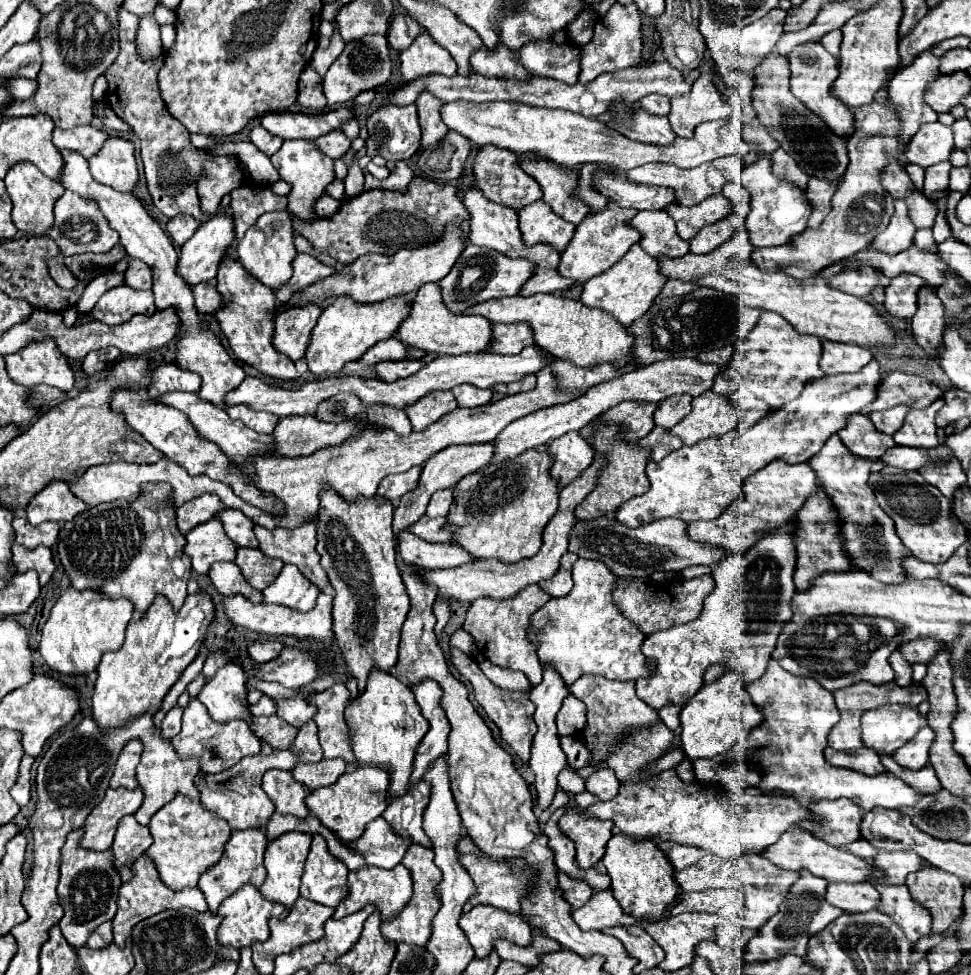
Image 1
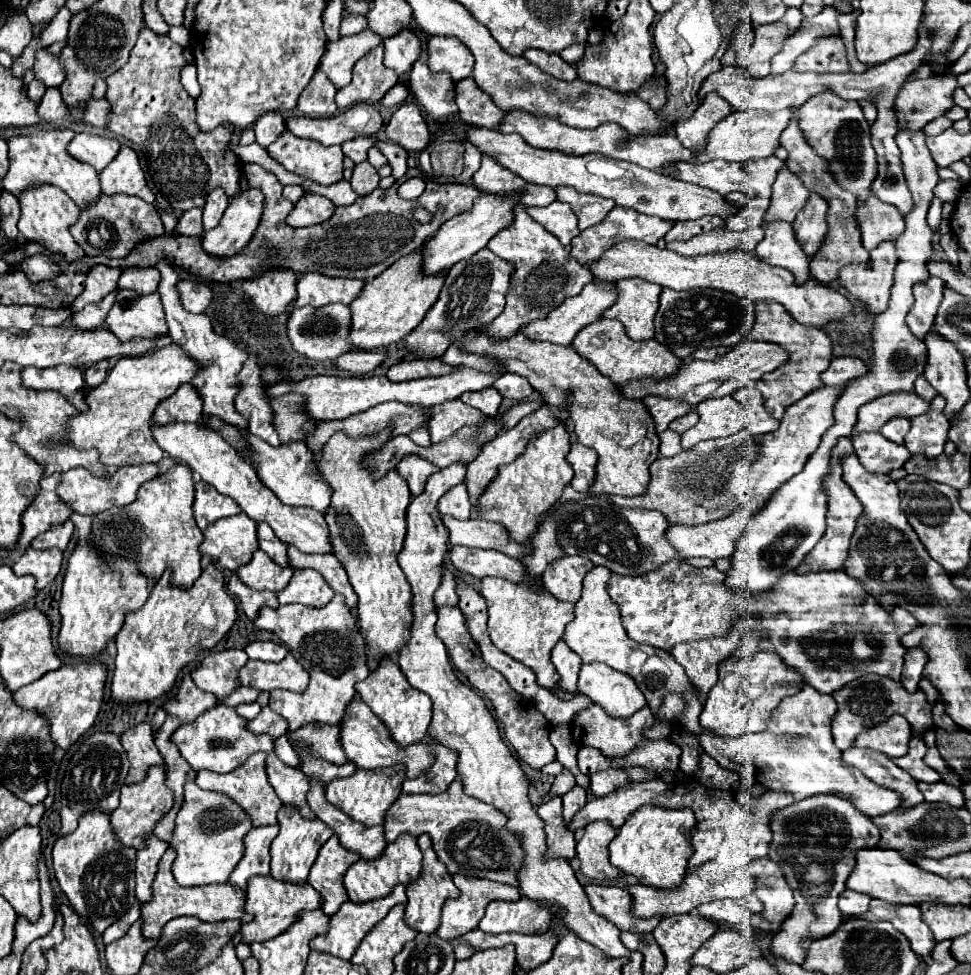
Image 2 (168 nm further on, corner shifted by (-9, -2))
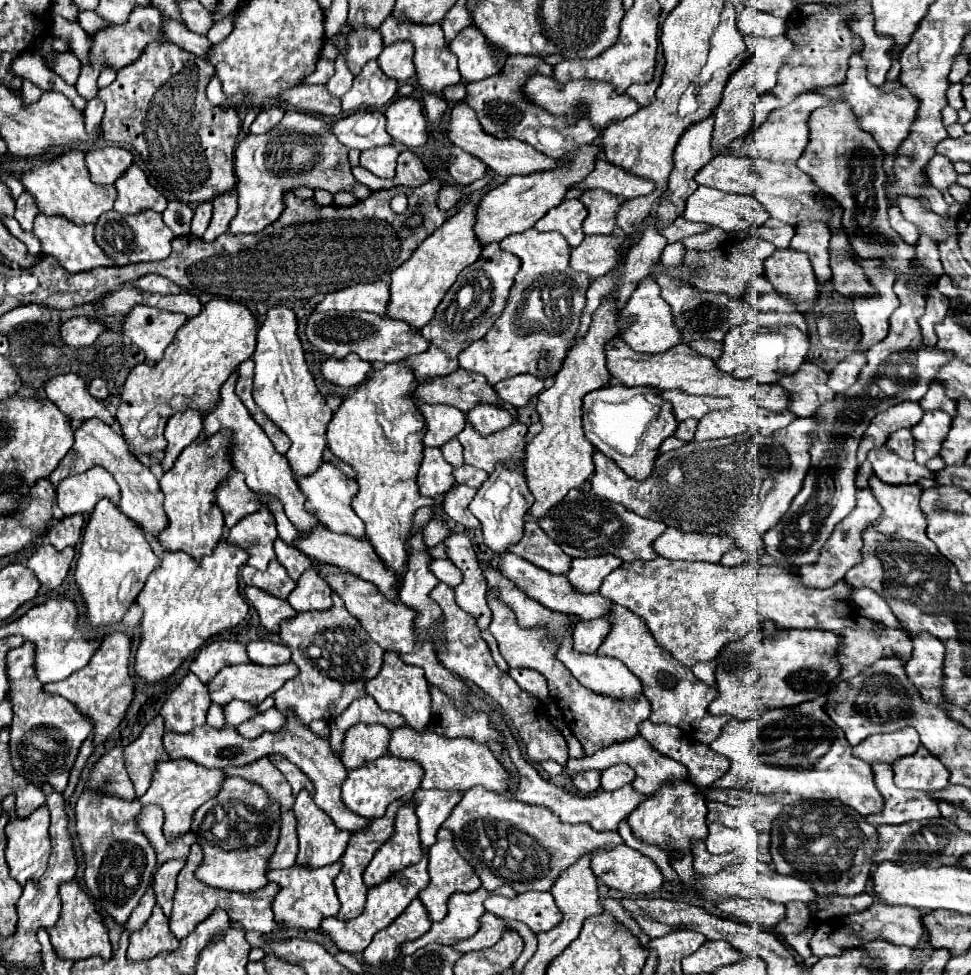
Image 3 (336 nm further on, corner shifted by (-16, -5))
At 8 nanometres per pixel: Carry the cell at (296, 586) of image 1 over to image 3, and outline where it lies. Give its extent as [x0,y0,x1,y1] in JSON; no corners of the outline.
[288,568,332,612]

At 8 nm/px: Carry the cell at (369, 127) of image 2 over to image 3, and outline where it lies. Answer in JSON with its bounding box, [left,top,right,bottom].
[332,110,394,150]

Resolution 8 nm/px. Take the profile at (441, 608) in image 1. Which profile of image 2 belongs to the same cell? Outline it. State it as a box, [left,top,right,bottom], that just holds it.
[435,565,459,609]

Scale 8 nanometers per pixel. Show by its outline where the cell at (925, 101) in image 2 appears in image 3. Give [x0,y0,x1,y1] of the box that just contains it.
[840,54,918,154]

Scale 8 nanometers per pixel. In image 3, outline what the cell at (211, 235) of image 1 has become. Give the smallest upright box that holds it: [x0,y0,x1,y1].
[230,110,372,234]

